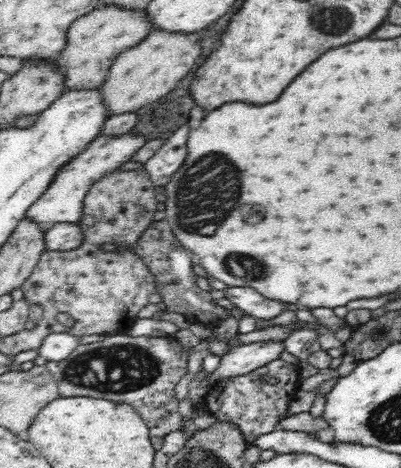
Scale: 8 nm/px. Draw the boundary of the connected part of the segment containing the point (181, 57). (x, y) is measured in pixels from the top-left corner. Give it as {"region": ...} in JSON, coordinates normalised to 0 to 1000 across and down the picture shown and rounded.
{"region":[[[382,60],[347,96],[294,118],[252,184],[277,248],[327,241],[394,216],[464,165],[491,124],[501,122],[501,88],[474,83],[474,73]]]}

